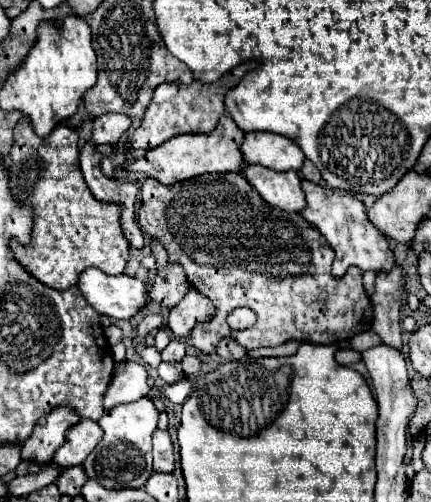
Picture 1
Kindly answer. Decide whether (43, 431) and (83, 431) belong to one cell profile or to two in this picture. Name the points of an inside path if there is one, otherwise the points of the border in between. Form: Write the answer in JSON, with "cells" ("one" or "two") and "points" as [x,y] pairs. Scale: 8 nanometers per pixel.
{"cells":"two","points":[[53,461],[54,454],[64,443],[68,430],[81,419]]}

